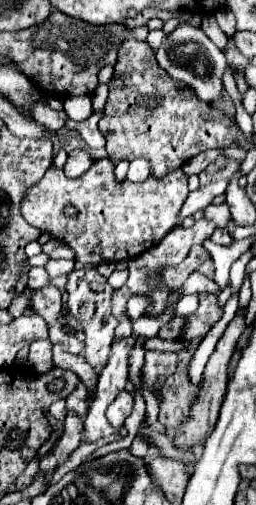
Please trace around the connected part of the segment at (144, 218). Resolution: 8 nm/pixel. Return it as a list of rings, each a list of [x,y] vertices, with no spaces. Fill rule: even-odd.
[[[108,157],[96,159],[92,167],[76,179],[68,179],[62,169],[50,167],[42,181],[28,189],[28,197],[24,197],[22,205],[24,219],[38,227],[40,233],[48,233],[50,241],[60,241],[70,247],[82,265],[130,261],[156,247],[178,223],[178,213],[188,197],[186,173],[178,167],[162,179],[150,175],[142,183],[132,183],[128,179],[118,181],[114,167]],[[66,205],[76,207],[78,215],[68,217],[64,213]]]

